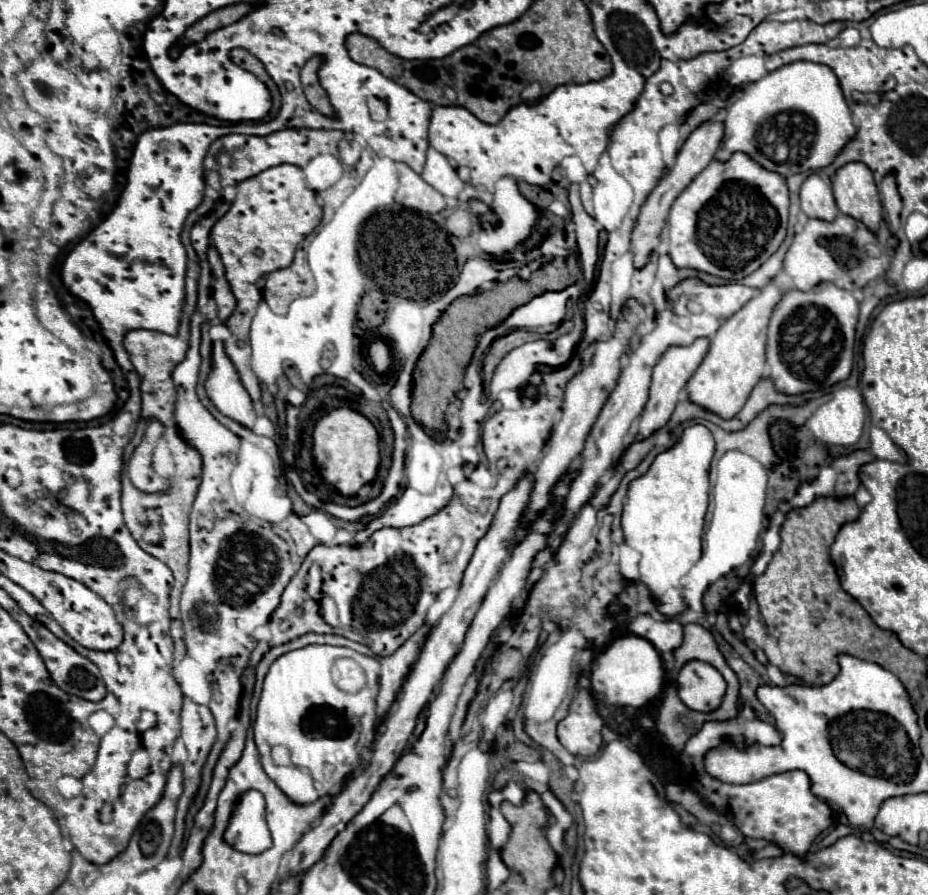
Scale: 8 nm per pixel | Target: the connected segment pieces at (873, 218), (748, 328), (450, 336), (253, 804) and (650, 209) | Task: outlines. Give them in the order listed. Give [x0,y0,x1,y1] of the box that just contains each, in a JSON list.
[[831,162,883,230],[687,278,785,418],[411,254,581,430],[223,790,271,854],[631,120,723,268]]

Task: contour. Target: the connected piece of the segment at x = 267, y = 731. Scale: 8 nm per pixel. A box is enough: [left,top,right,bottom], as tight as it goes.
[253,644,377,806]

